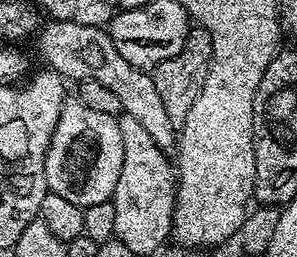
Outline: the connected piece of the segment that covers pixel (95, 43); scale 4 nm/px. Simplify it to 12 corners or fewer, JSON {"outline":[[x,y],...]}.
{"outline":[[50,20],[36,33],[47,69],[100,82],[164,150],[176,144],[153,75],[105,27]]}

